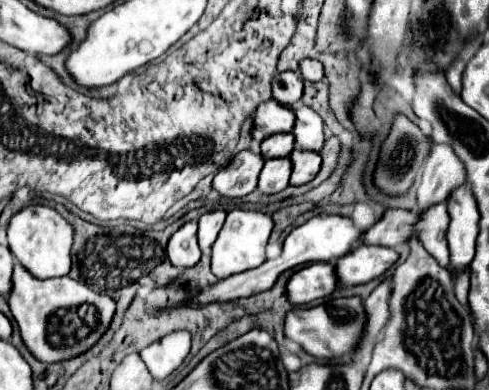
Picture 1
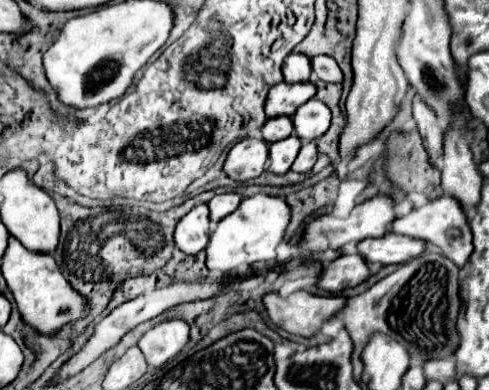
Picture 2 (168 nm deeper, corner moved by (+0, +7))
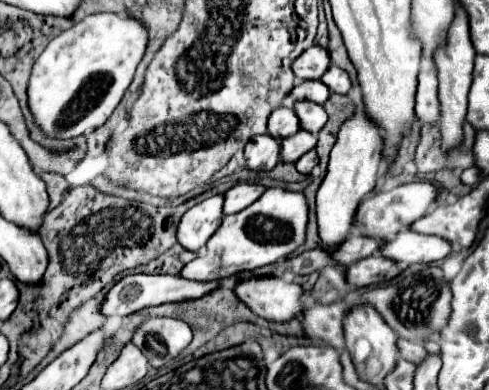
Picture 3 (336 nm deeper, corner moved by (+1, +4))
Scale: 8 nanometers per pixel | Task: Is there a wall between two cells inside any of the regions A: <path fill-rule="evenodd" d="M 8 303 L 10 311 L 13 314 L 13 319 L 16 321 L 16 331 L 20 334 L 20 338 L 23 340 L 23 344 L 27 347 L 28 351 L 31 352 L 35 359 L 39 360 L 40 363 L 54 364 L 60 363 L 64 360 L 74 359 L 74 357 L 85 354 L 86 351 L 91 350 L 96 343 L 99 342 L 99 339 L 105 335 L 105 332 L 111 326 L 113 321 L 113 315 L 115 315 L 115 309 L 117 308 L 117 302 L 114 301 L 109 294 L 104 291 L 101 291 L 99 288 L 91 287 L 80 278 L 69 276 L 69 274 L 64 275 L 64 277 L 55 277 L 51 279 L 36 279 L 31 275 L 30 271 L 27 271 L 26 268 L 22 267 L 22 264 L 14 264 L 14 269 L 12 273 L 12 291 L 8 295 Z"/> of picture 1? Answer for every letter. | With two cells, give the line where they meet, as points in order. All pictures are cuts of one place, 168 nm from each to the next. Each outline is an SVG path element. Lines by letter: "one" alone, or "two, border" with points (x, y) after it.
A: one

